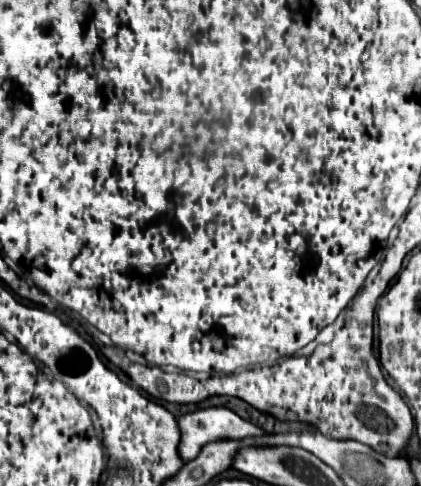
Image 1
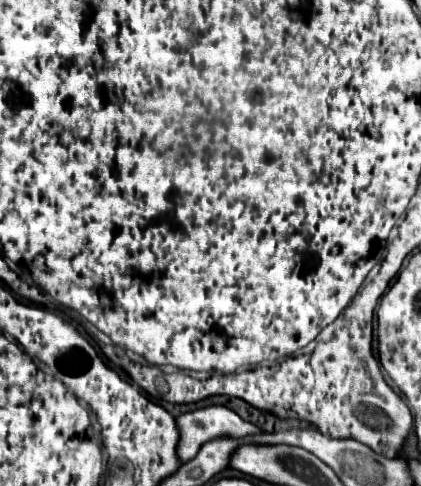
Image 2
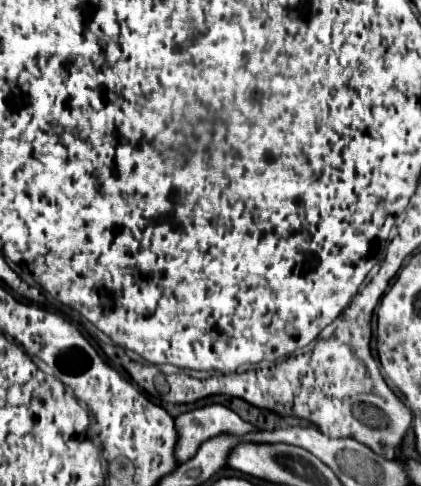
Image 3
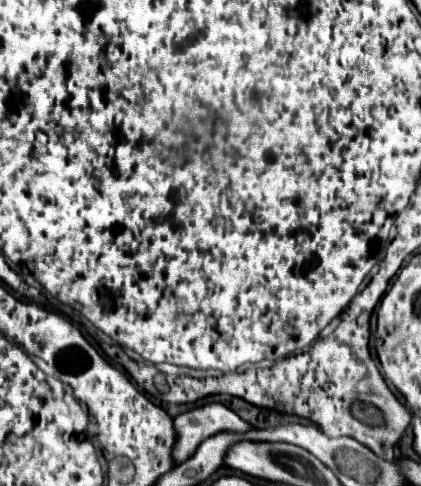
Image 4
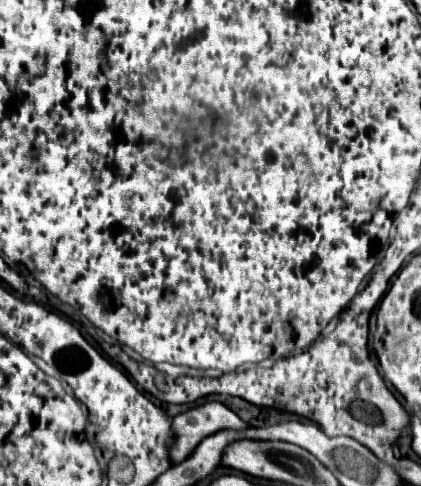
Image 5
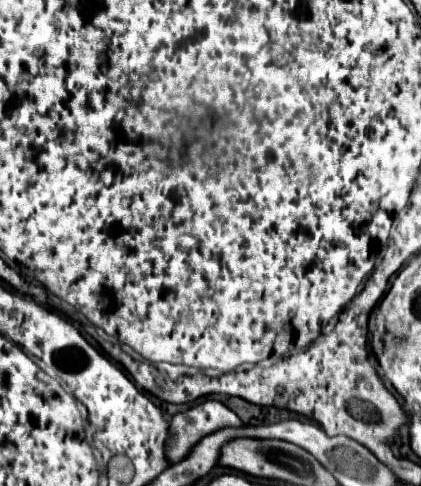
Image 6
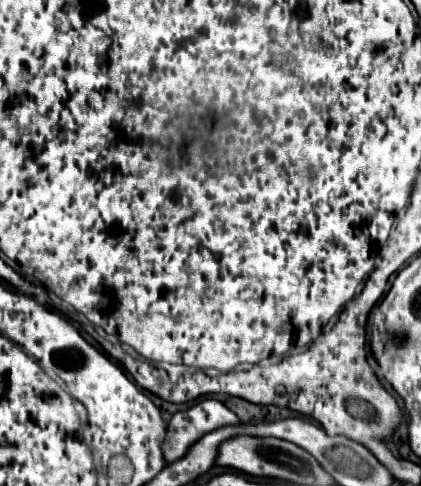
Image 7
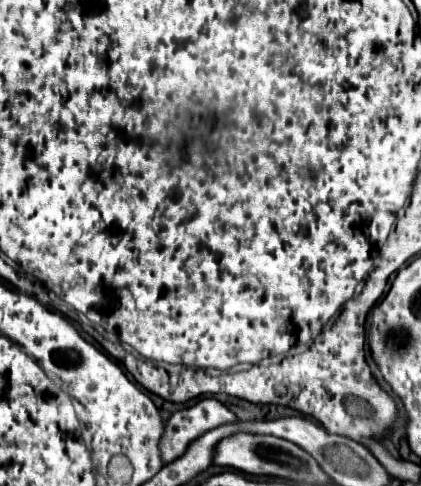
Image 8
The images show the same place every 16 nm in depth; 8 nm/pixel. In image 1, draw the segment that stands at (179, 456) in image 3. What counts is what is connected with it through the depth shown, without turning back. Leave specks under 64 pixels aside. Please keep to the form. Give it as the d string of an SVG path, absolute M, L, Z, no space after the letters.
M210 406L184 414L178 418L178 426L182 434L178 454L184 462L196 458L196 452L200 452L208 440L220 440L220 436L232 436L236 440L264 434L264 430L252 422L242 420L238 414L224 406Z

